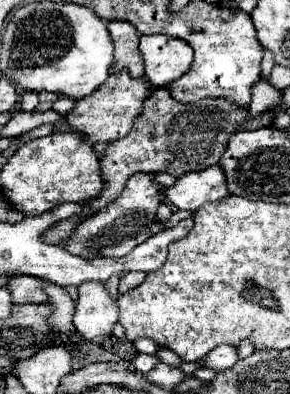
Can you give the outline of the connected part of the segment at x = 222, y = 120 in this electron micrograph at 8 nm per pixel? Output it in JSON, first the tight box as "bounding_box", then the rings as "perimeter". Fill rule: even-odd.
{"bounding_box":[42,87,274,245],"perimeter":[[[160,87],[154,89],[152,95],[144,103],[144,111],[134,123],[134,129],[130,135],[110,143],[106,147],[106,153],[102,157],[102,173],[104,173],[104,191],[100,197],[86,207],[80,217],[64,219],[62,223],[50,227],[42,239],[48,241],[50,245],[58,245],[62,239],[68,239],[74,225],[94,213],[96,209],[106,207],[110,201],[122,193],[126,181],[134,173],[156,173],[164,171],[174,177],[182,177],[192,171],[202,171],[210,165],[216,165],[226,151],[226,141],[234,131],[250,131],[250,129],[260,129],[260,127],[270,127],[274,123],[274,113],[264,111],[258,117],[248,117],[248,109],[242,109],[240,105],[234,105],[232,101],[226,99],[210,99],[210,101],[198,101],[194,105],[184,105],[176,101],[168,89]]]}

